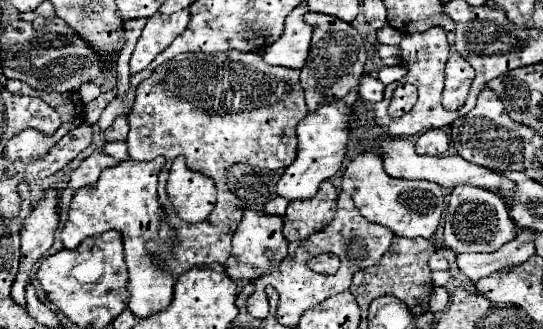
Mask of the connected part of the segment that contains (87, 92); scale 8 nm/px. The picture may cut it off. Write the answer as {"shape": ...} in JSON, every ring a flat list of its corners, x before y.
{"shape":[[88,82,88,84,82,84,82,86,80,86,78,94,80,94,82,102,86,104,86,102,92,102,94,98,98,98,98,94,100,94,100,88,98,88,94,82]]}

